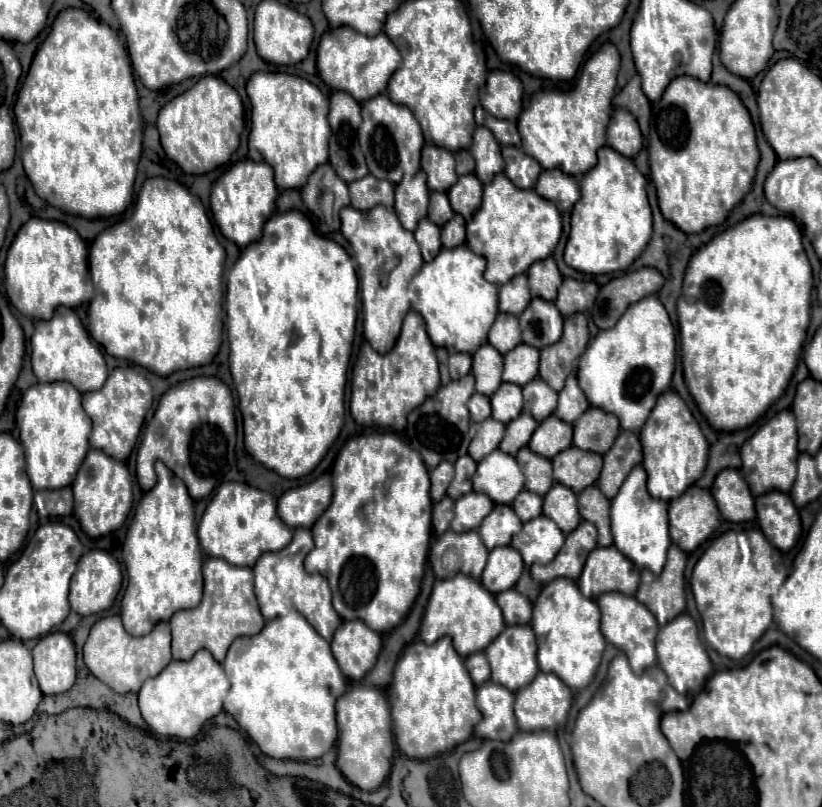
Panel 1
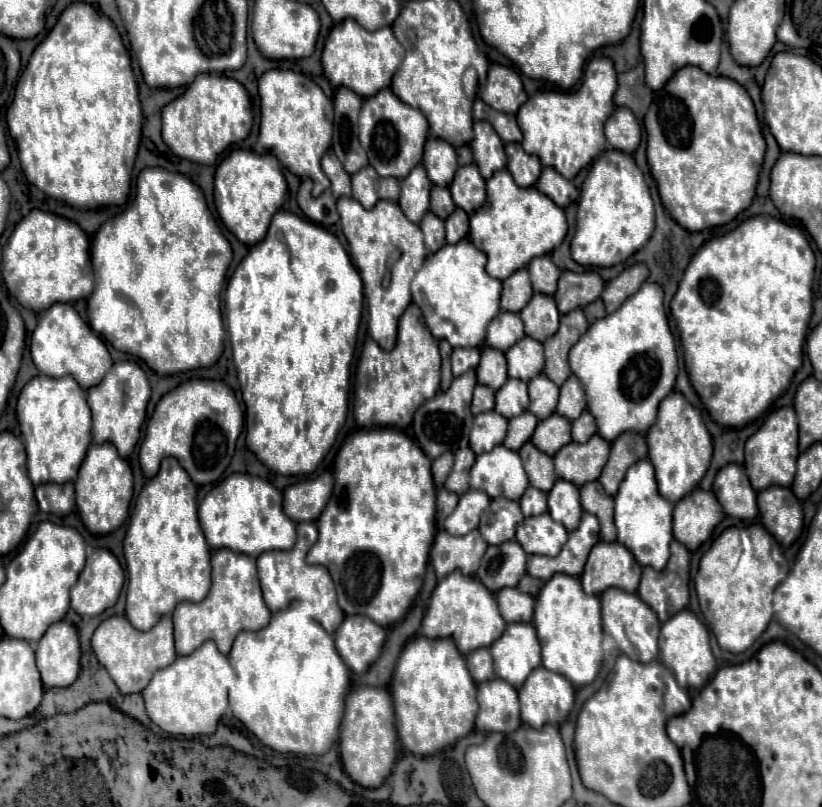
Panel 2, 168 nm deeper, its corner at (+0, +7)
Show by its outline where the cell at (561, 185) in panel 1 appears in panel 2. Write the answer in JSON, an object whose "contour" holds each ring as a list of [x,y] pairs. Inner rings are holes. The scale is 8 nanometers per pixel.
{"contour":[[[544,167],[544,171],[540,173],[540,179],[536,183],[536,187],[548,195],[556,205],[566,207],[570,203],[574,203],[578,199],[578,189],[574,187],[572,181],[564,179],[556,169],[552,167]]]}

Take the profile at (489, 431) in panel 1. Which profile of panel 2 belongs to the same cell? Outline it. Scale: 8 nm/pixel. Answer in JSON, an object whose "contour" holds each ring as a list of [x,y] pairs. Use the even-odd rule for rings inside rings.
{"contour":[[[486,411],[474,417],[474,427],[470,433],[470,447],[476,451],[476,455],[490,451],[494,445],[500,445],[506,435],[508,421],[496,413],[496,411]]]}

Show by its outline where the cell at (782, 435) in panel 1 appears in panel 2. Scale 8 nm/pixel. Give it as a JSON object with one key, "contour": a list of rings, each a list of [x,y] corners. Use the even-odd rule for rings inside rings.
{"contour":[[[780,407],[774,413],[766,417],[762,427],[748,437],[744,445],[746,453],[746,475],[756,491],[762,491],[770,485],[780,485],[780,487],[790,487],[794,473],[796,473],[796,459],[798,459],[798,421],[794,407]]]}

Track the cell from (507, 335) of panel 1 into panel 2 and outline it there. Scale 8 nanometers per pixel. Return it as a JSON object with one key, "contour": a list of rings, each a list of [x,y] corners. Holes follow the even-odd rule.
{"contour":[[[500,311],[496,319],[492,319],[492,323],[488,325],[486,345],[500,351],[508,351],[508,347],[512,347],[512,343],[520,341],[522,337],[524,337],[524,325],[520,315],[512,311]]]}

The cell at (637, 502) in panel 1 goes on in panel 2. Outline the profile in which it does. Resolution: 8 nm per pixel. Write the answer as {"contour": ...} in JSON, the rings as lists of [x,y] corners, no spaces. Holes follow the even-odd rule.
{"contour":[[[648,459],[636,461],[622,479],[620,489],[614,495],[614,521],[618,529],[616,541],[628,547],[642,567],[650,565],[656,571],[666,567],[672,541],[672,503],[668,503],[668,499],[658,493],[654,467]]]}

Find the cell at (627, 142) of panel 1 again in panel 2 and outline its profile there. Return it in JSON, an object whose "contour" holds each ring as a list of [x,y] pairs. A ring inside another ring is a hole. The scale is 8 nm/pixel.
{"contour":[[[616,107],[616,111],[608,117],[606,123],[606,139],[608,143],[624,153],[634,153],[640,145],[640,125],[634,113],[628,107]]]}

